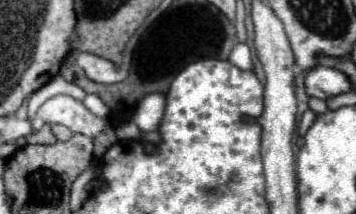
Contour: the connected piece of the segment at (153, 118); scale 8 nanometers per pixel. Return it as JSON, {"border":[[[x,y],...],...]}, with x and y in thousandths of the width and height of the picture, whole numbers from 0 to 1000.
{"border":[[[413,439],[385,477],[385,505],[374,523],[374,561],[402,617],[441,607],[452,551],[463,523],[463,449],[458,439]]]}

